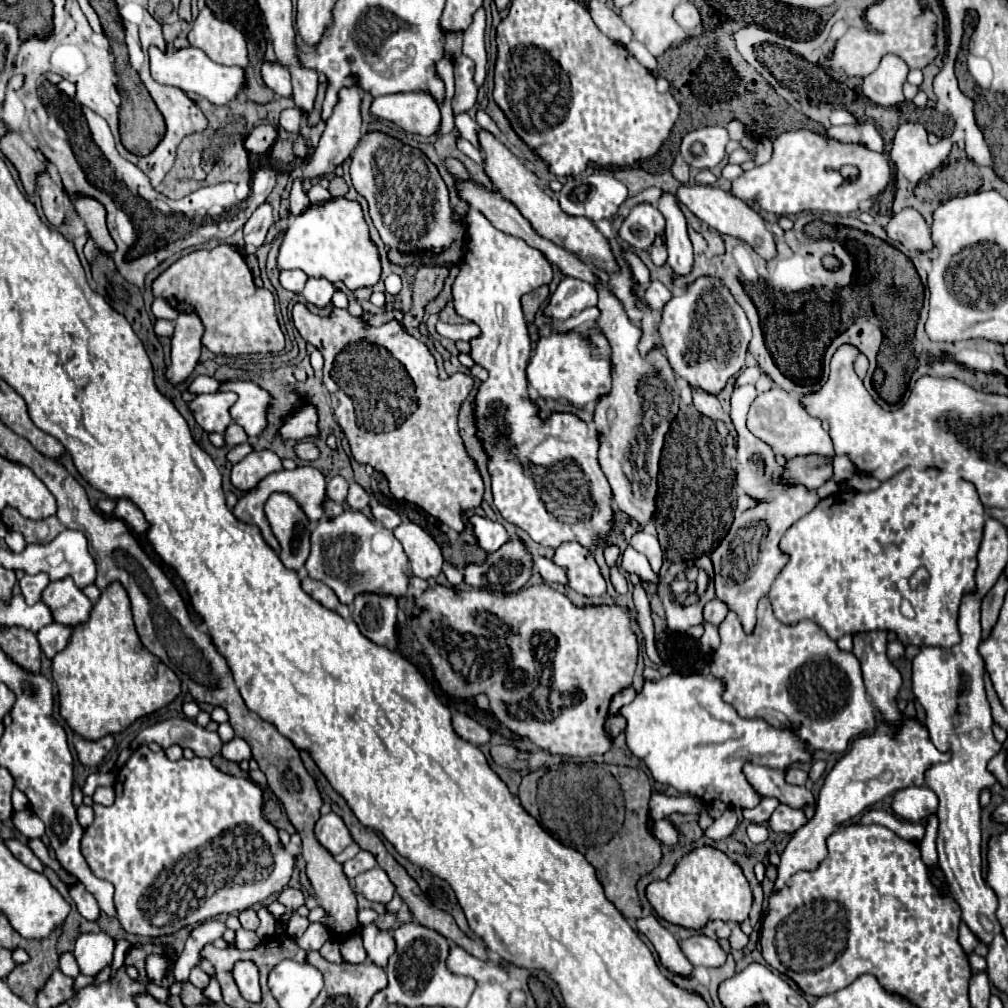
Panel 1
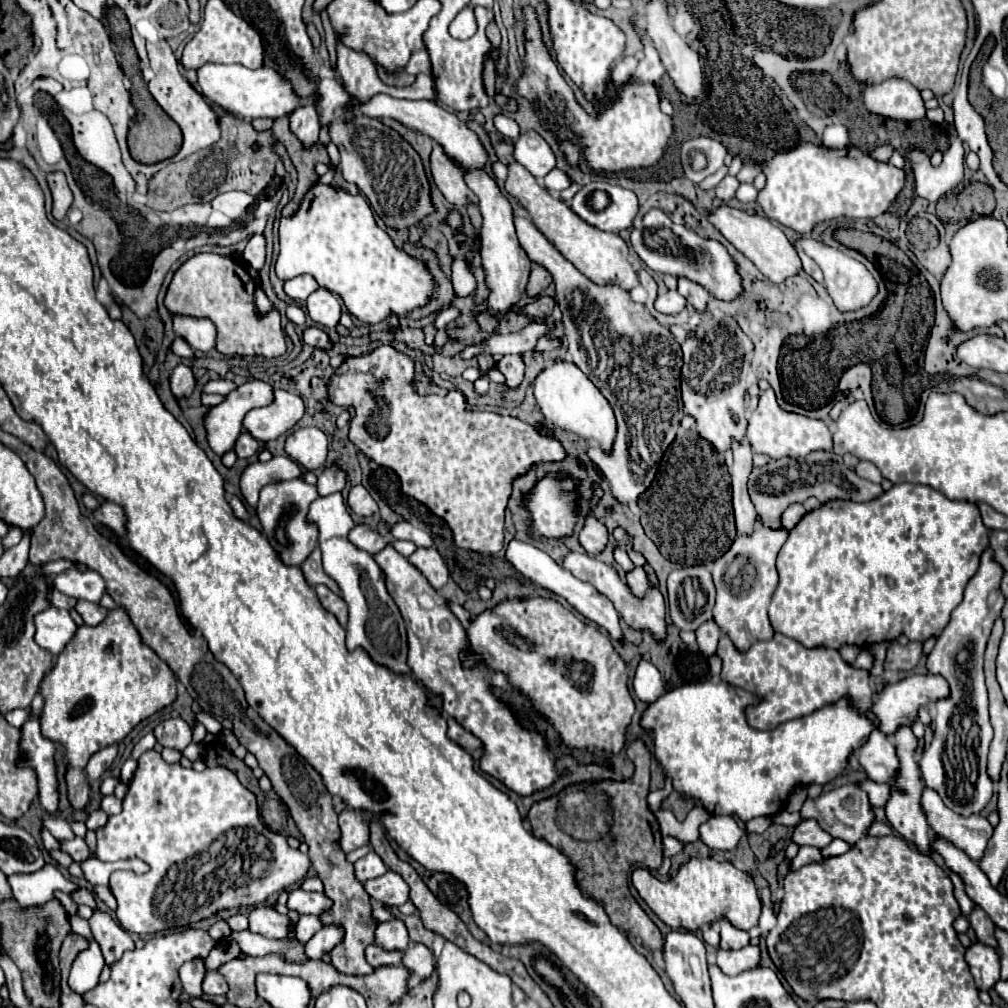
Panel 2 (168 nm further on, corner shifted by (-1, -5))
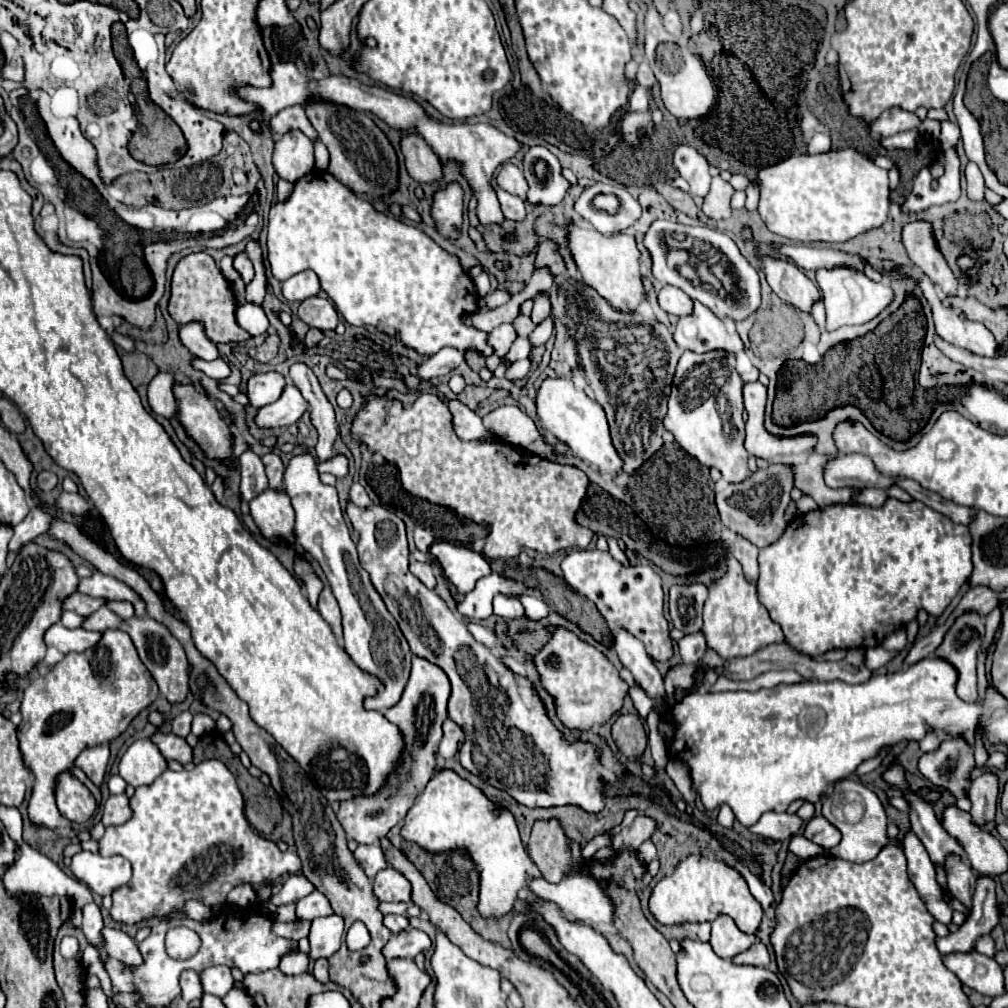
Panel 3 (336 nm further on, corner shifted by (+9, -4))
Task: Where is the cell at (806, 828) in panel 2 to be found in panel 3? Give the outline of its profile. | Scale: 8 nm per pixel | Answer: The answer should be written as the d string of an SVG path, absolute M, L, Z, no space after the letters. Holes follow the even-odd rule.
M815 815L805 825L803 837L809 839L809 841L813 841L813 843L817 843L823 849L831 849L831 847L835 847L841 841L841 833L827 819L823 819L821 815Z

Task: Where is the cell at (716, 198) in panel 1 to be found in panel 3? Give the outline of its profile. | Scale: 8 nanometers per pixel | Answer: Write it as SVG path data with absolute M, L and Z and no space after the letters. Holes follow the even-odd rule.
M759 255L757 257L761 271L767 277L769 287L789 305L799 307L801 311L809 311L811 303L819 299L817 285L805 277L805 273L789 263L787 259L773 257L773 255Z

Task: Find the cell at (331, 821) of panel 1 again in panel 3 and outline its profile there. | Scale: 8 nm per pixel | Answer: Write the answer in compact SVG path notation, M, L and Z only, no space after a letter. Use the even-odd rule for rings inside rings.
M413 657L411 677L397 705L383 711L383 715L395 723L405 737L405 755L397 771L387 779L387 785L373 797L355 797L343 801L337 811L337 821L341 823L347 839L355 839L357 843L379 843L381 837L387 835L391 827L395 827L413 805L415 797L423 791L427 781L437 767L435 753L441 741L441 725L447 719L447 699L451 693L451 685L441 667L427 663L421 657Z

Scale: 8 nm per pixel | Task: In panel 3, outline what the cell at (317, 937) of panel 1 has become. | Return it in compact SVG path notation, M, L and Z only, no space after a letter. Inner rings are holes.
M329 915L329 917L317 917L311 921L311 931L309 931L309 957L319 959L319 957L331 957L339 945L341 945L341 933L343 933L343 919L339 915Z

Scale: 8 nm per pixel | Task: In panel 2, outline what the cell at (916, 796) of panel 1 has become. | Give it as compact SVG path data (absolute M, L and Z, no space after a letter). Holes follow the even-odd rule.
M931 788L923 790L921 796L923 812L927 814L927 822L931 830L947 840L955 840L959 848L963 848L973 860L981 860L985 846L989 838L993 836L993 826L987 822L985 816L973 814L973 816L961 816L957 812L951 812L939 794Z

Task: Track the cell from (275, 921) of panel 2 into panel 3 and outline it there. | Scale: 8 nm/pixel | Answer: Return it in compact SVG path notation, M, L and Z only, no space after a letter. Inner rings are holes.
M273 919L273 933L291 941L299 941L301 937L309 935L309 921L291 921L291 923L281 923Z

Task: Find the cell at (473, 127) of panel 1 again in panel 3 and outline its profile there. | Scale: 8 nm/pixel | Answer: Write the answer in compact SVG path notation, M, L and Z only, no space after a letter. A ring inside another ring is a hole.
M533 145L523 155L523 175L529 183L527 199L531 203L557 205L561 203L569 183L561 177L557 157L541 145Z

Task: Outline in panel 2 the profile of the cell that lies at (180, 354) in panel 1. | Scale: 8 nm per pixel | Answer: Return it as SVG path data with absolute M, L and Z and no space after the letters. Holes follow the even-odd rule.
M177 366L169 378L171 382L171 394L181 400L181 398L189 398L191 392L193 392L193 386L195 386L195 378L193 378L193 372L189 366Z

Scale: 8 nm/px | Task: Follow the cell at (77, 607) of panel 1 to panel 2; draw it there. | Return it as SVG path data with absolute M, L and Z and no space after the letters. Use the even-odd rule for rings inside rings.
M79 600L75 610L83 616L87 626L99 626L107 618L107 614L109 614L107 608L99 606L99 604L93 604L93 602L85 602L85 600Z

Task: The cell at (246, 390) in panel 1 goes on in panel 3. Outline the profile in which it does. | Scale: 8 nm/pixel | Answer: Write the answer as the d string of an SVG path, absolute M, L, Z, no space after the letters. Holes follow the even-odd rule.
M289 381L285 385L285 391L281 393L281 397L271 405L261 407L253 421L261 429L289 427L289 425L297 423L305 411L307 411L307 401L301 397L299 389Z

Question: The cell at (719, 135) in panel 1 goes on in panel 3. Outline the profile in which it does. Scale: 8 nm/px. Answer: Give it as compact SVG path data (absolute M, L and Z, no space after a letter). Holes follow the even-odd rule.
M677 145L673 153L673 165L679 171L679 175L691 185L691 193L705 197L709 191L711 175L709 175L709 163L705 155L701 155L697 149L689 145Z

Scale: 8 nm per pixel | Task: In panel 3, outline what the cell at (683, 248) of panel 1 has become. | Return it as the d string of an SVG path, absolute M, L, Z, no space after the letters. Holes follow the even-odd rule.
M693 301L693 311L685 317L679 317L675 331L673 331L675 343L681 349L689 349L695 353L713 351L719 347L731 347L725 351L737 353L741 349L739 339L733 343L733 337L727 333L723 323L717 315L713 315L703 303Z

